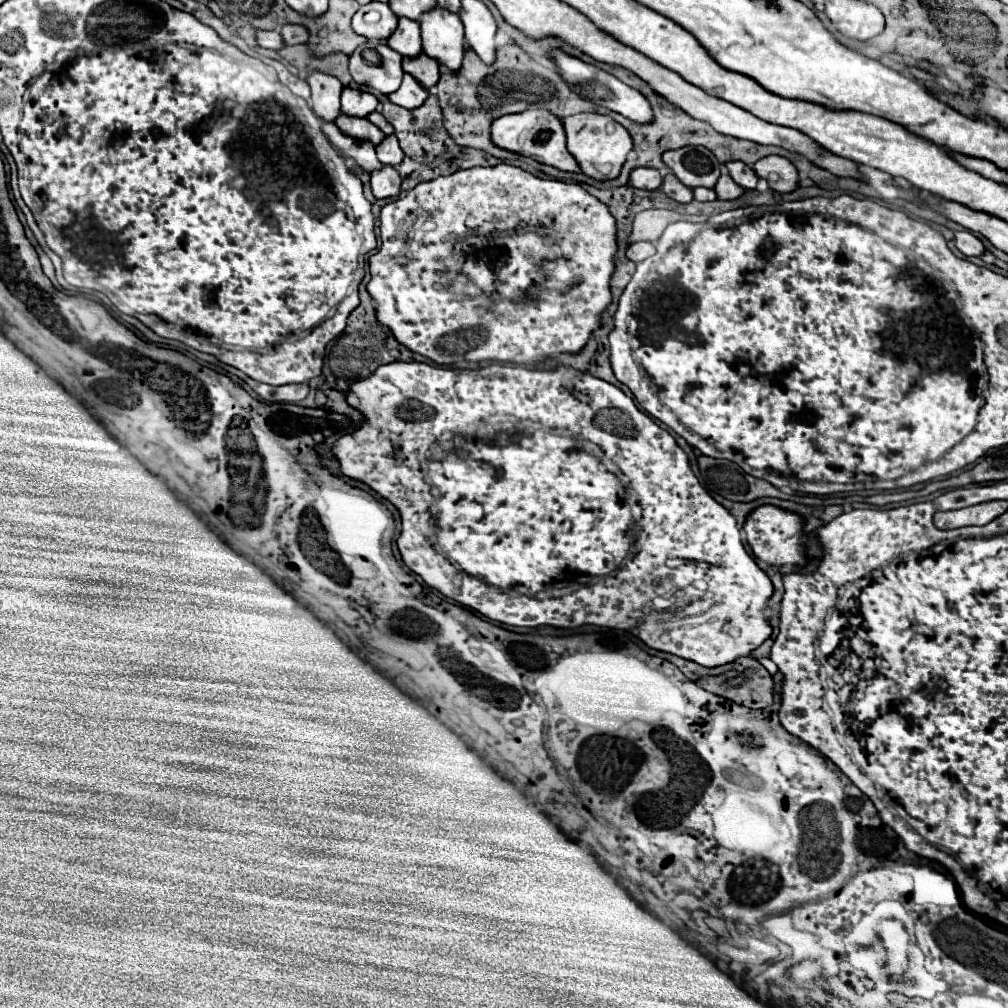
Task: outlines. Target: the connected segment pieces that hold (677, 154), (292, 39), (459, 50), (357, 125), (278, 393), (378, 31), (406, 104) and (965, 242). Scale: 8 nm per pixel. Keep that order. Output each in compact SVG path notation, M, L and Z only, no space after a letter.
M686 145L662 153L662 161L690 189L714 187L720 177L720 161L706 147Z
M284 25L282 27L282 37L286 45L298 45L298 43L306 43L310 33L304 25Z
M440 5L420 15L422 49L426 55L444 63L450 71L458 71L464 55L464 25L458 13Z
M340 113L336 117L336 125L342 129L342 133L350 133L350 137L366 137L368 141L374 141L374 145L378 145L378 141L382 141L384 137L384 133L366 117L352 117Z
M250 377L246 383L268 403L300 403L308 395L306 383L288 383L282 387L272 387L266 383L258 383Z
M370 1L356 11L356 15L352 17L352 25L354 31L362 33L366 39L386 41L394 33L398 17L394 17L388 3Z
M410 73L404 75L404 81L402 81L400 89L388 95L388 99L392 103L396 103L396 105L400 105L404 109L416 109L416 107L420 107L426 101L426 97L428 97L428 91Z
M958 231L956 235L954 235L954 243L956 243L956 247L966 255L966 257L980 257L986 249L984 249L984 243L976 237L976 235L972 235L970 231Z

